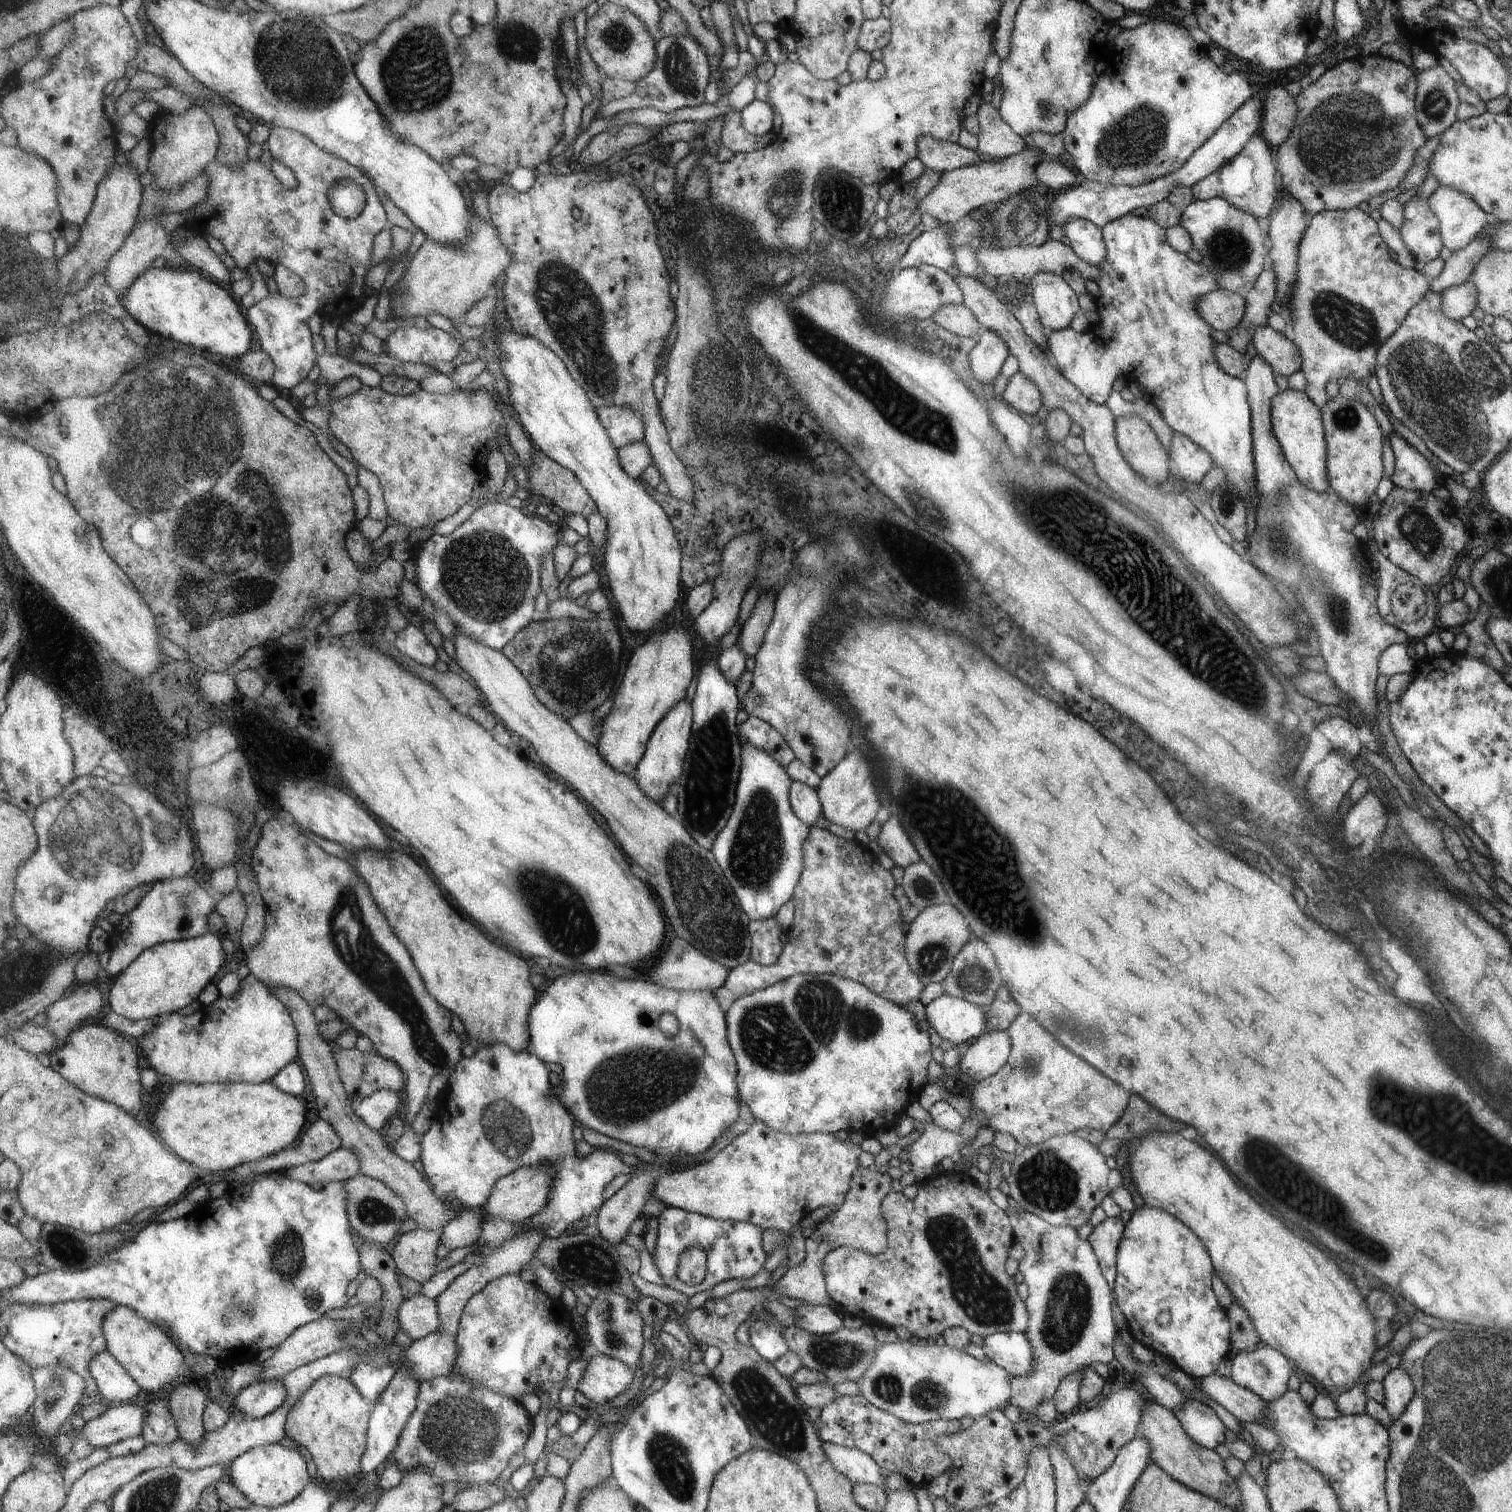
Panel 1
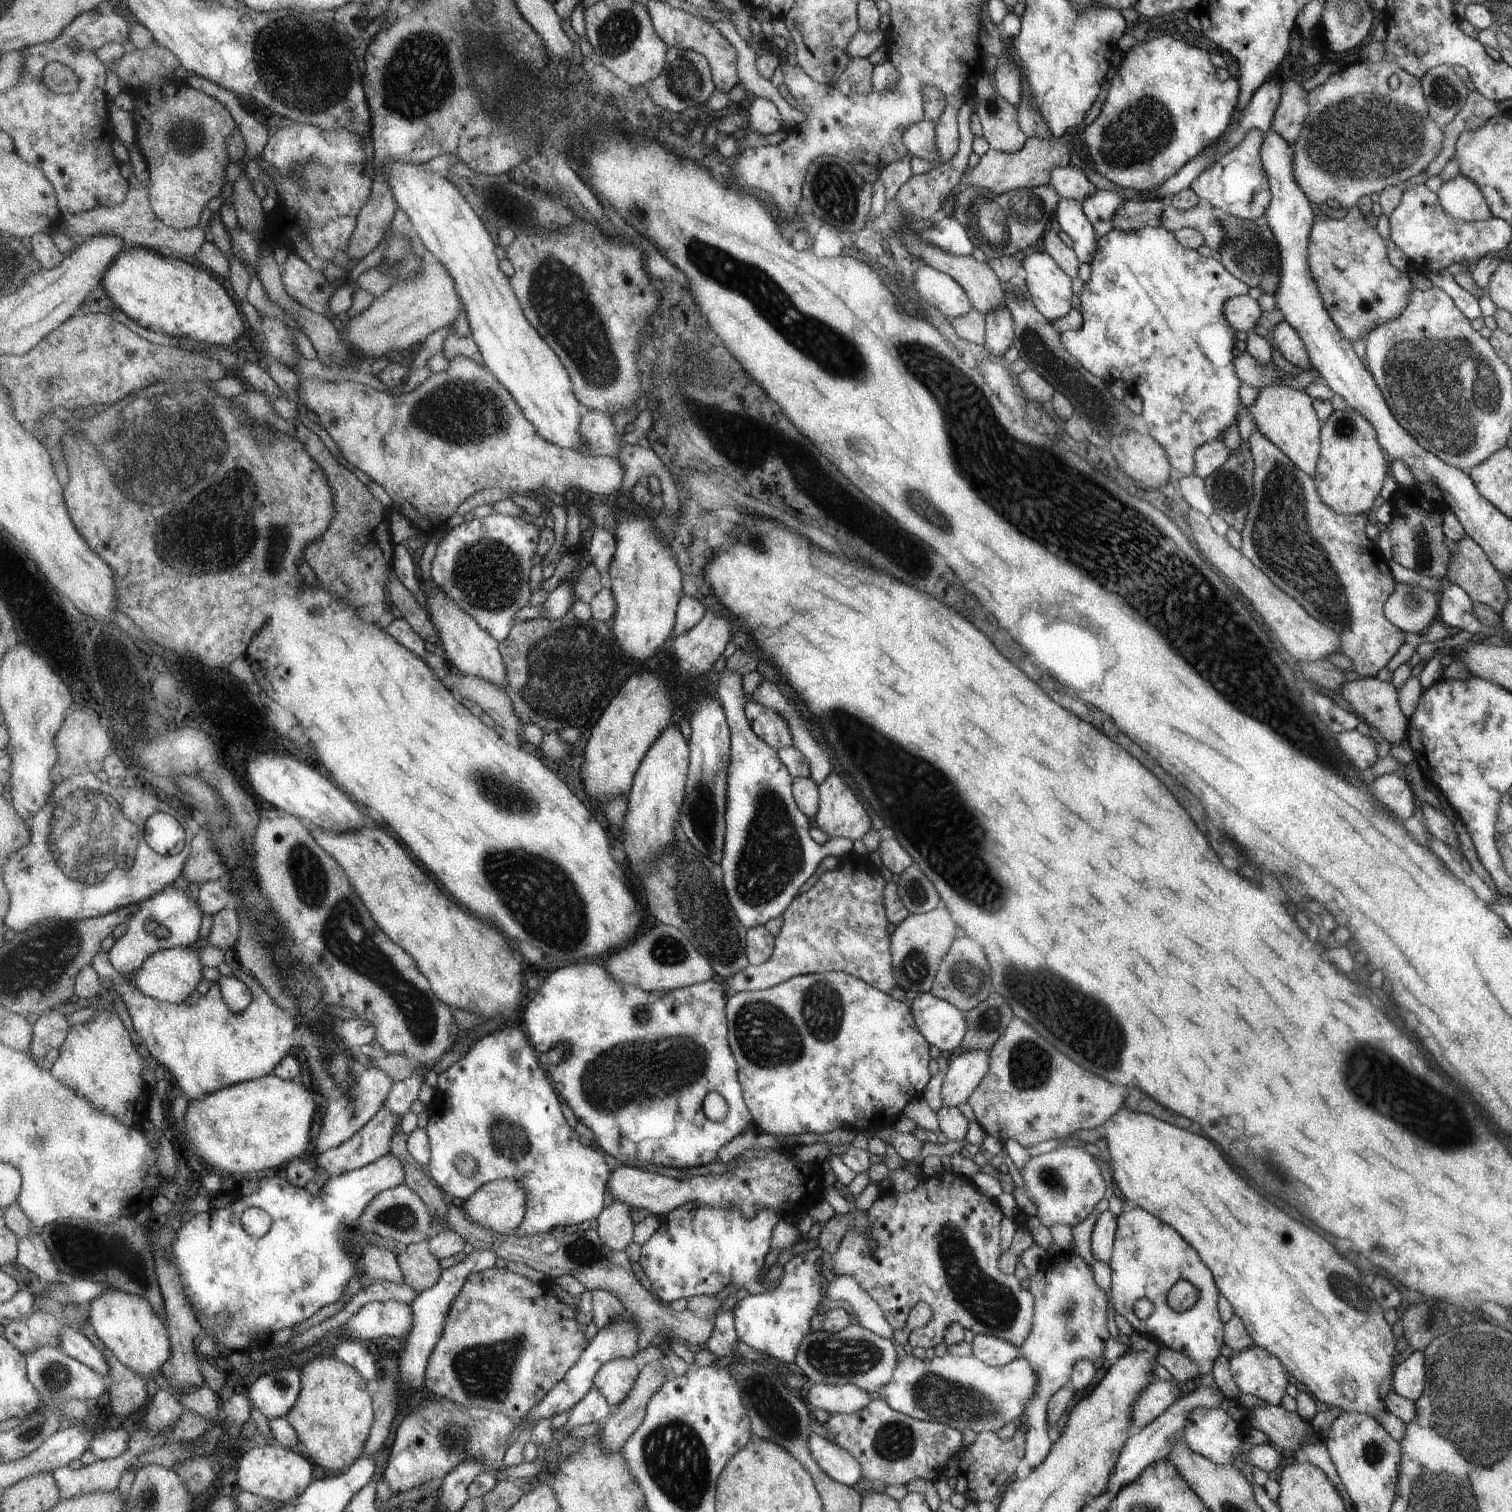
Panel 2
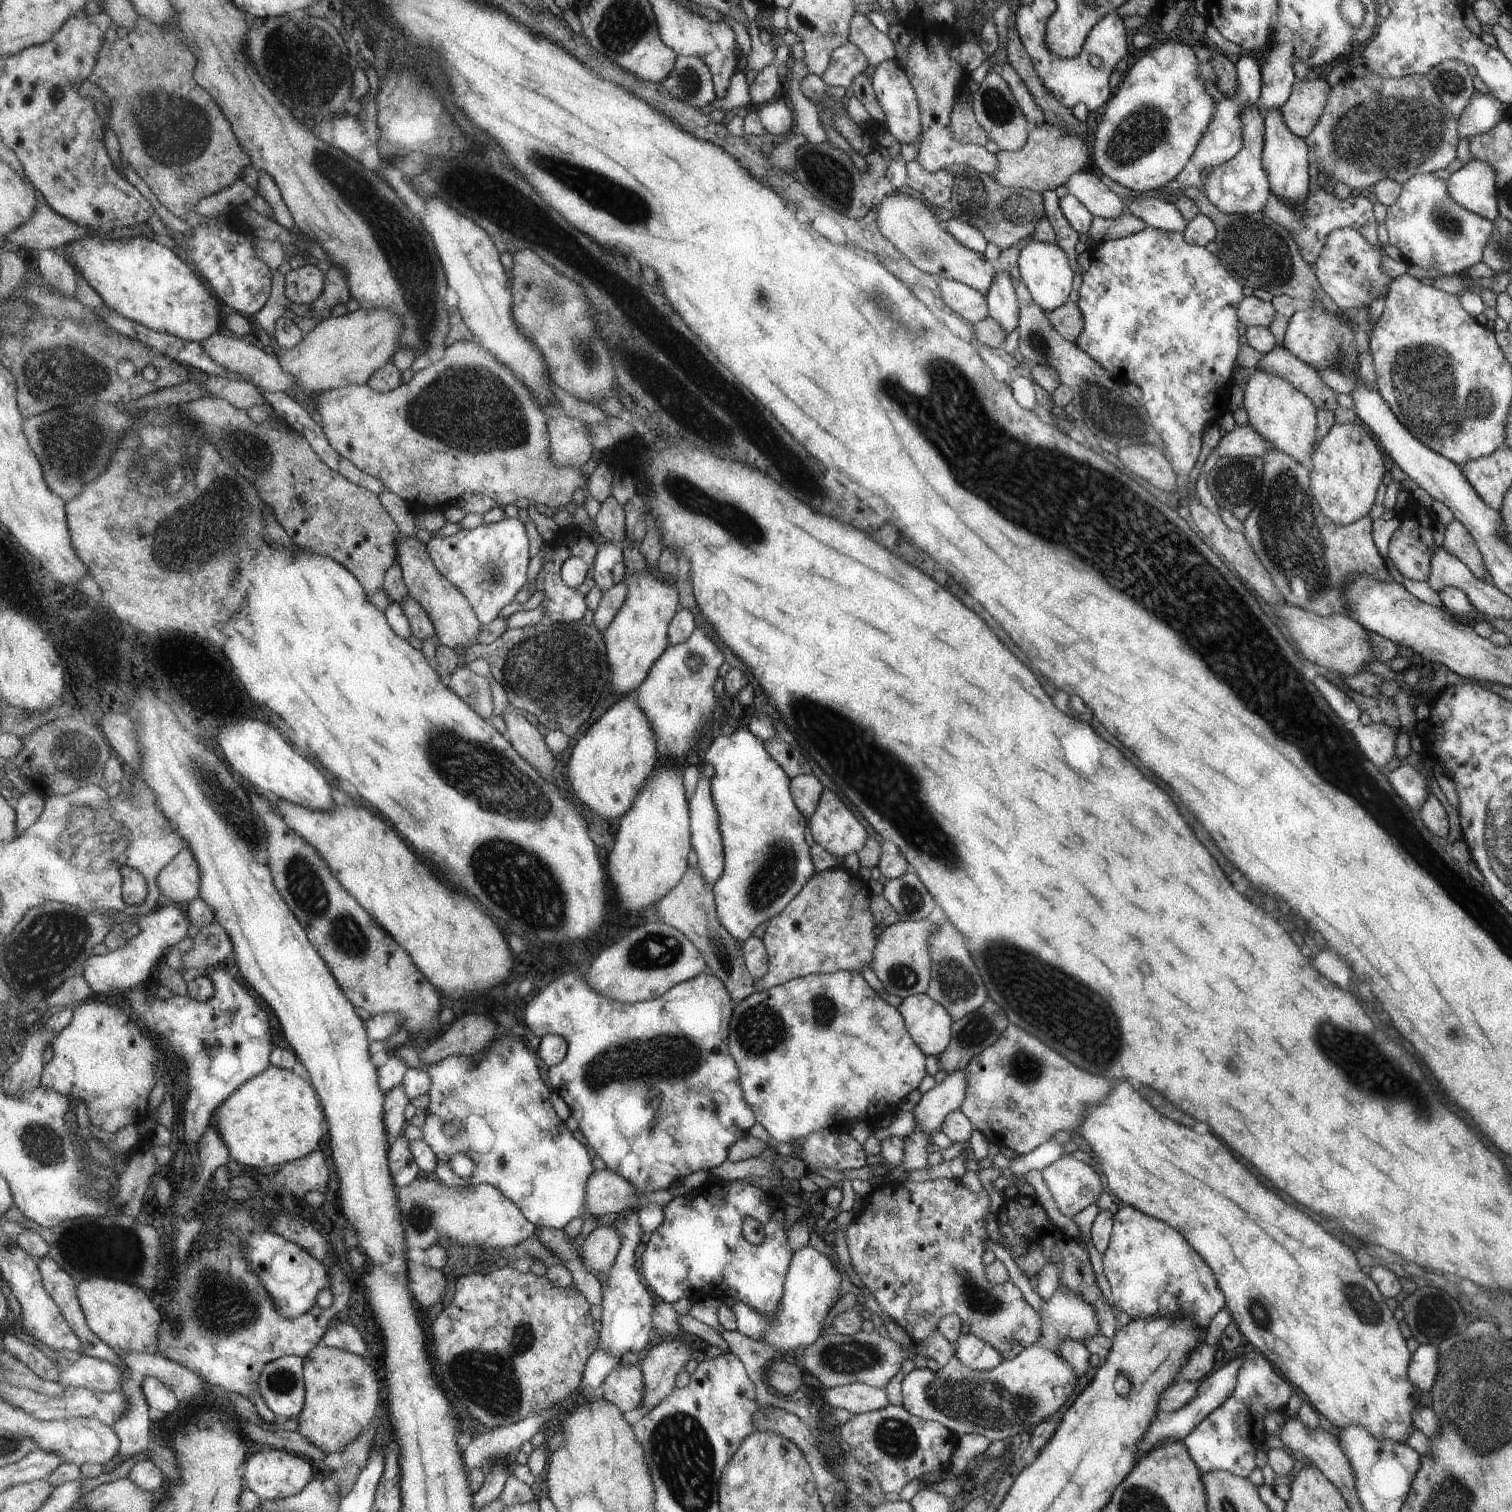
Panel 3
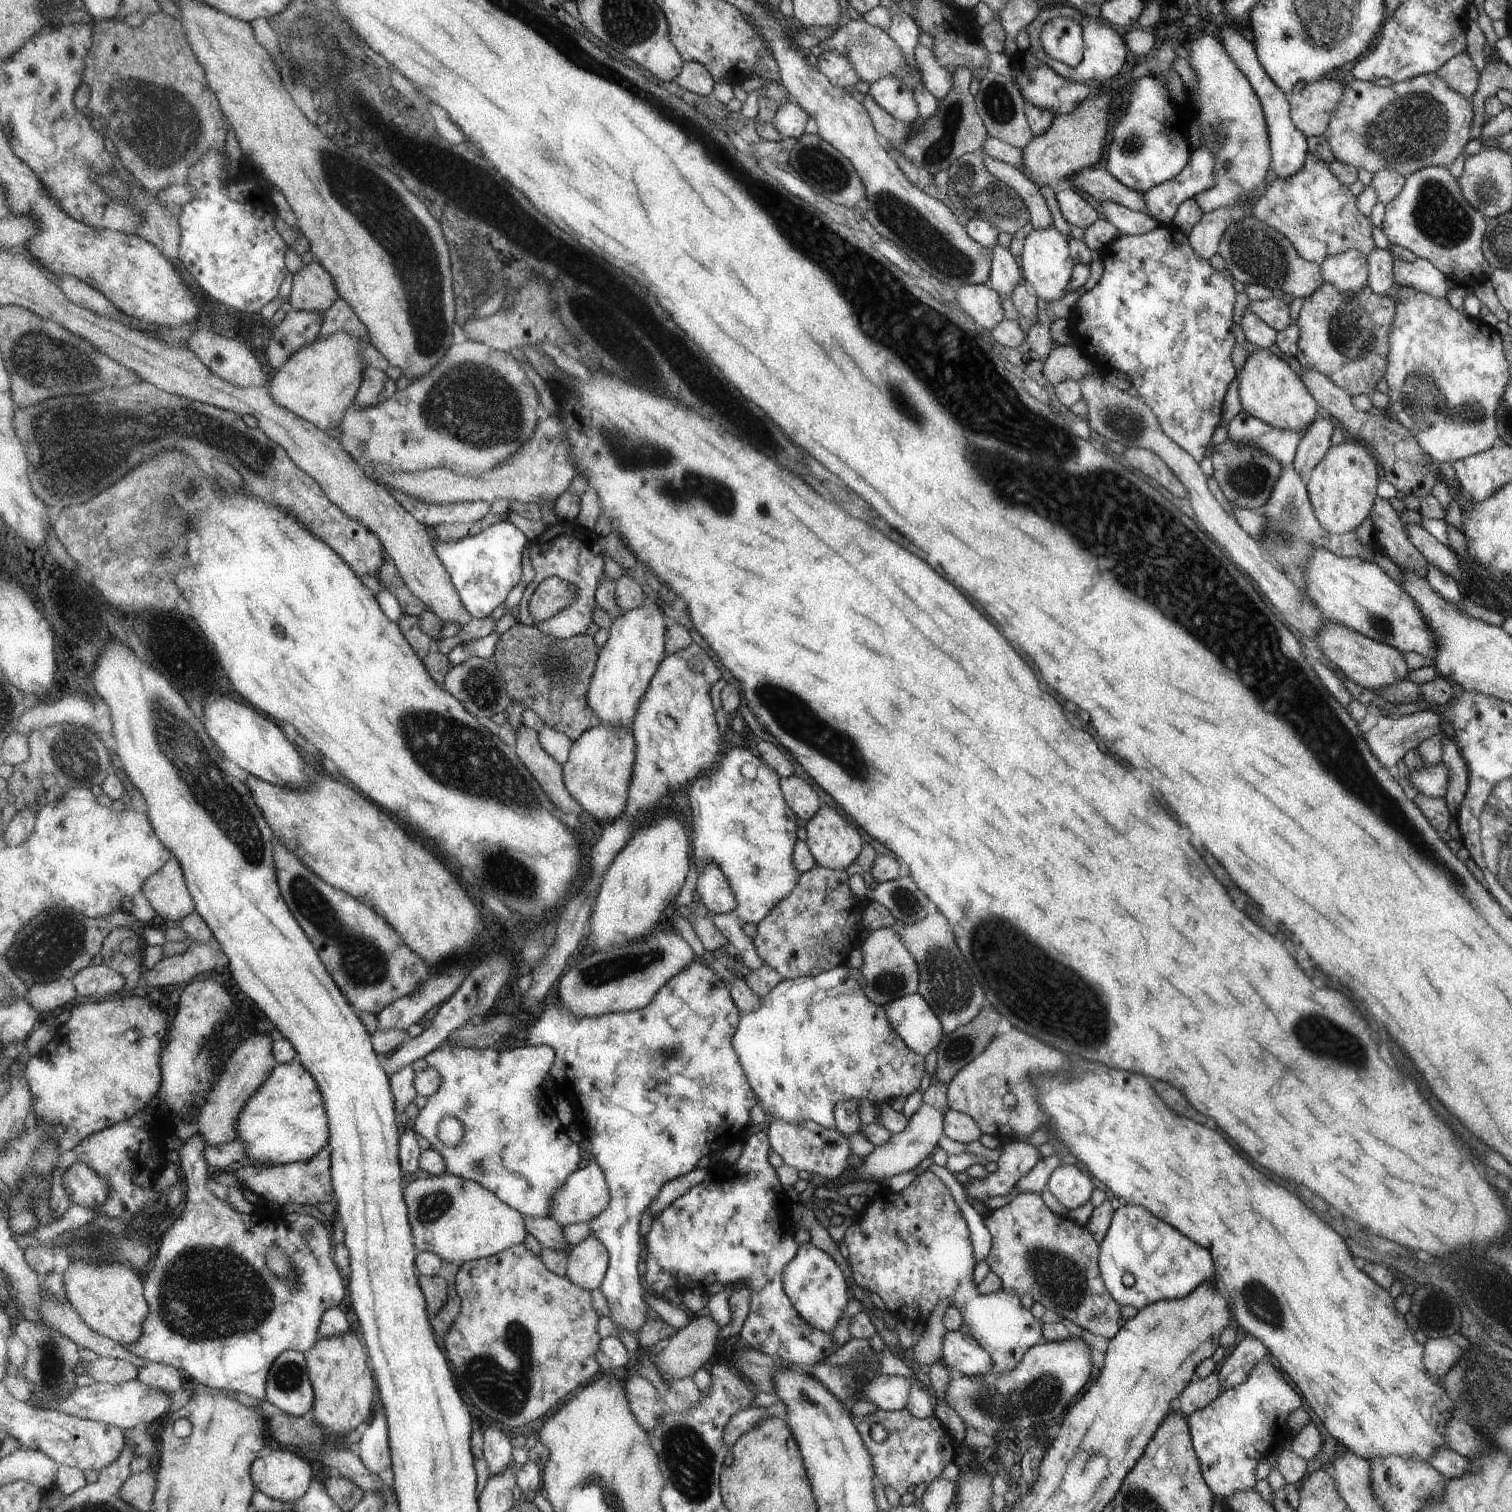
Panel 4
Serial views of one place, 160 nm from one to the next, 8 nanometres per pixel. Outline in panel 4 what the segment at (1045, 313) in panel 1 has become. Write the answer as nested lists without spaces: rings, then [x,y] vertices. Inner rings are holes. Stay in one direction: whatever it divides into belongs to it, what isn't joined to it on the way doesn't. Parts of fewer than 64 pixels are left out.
[[[1053,225],[1044,229],[1032,229],[1024,238],[1021,251],[1021,277],[1032,284],[1035,296],[1046,303],[1056,302],[1067,292],[1067,281],[1073,268],[1067,250],[1067,241]]]

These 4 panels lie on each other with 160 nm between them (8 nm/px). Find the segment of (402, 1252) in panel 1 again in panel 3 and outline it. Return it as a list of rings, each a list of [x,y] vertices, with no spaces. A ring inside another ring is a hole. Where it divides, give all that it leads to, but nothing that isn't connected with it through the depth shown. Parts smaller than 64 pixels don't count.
[[[409,1261],[408,1266],[414,1298],[426,1309],[434,1307],[445,1296],[448,1286],[445,1274],[441,1269],[414,1261]]]

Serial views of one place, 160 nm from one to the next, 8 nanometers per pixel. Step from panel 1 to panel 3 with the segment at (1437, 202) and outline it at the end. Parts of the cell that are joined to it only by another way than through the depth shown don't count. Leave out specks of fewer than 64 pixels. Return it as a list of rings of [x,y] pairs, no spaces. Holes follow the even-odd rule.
[[[1471,156],[1447,181],[1450,197],[1459,206],[1492,221],[1499,217],[1494,167]]]

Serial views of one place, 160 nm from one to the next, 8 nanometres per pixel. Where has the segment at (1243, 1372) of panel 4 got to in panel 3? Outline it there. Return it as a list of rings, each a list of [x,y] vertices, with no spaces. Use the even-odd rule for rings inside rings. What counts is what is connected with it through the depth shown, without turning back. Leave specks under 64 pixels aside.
[[[1237,1355],[1218,1370],[1214,1370],[1211,1374],[1205,1376],[1197,1387],[1196,1395],[1185,1403],[1185,1406],[1182,1406],[1179,1410],[1162,1414],[1155,1418],[1150,1424],[1150,1428],[1146,1430],[1146,1434],[1142,1436],[1142,1441],[1138,1442],[1138,1457],[1143,1453],[1150,1452],[1151,1449],[1154,1449],[1155,1445],[1161,1445],[1163,1441],[1186,1437],[1194,1429],[1194,1426],[1197,1426],[1209,1412],[1215,1410],[1217,1406],[1234,1392],[1235,1385],[1237,1384],[1237,1370],[1241,1366],[1242,1356]]]

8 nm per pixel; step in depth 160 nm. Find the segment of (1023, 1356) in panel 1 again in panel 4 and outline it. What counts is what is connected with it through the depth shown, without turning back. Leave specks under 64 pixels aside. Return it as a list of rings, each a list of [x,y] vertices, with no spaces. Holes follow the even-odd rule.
[[[945,1331],[941,1347],[940,1363],[972,1377],[973,1374],[989,1373],[992,1365],[990,1355],[969,1334]]]

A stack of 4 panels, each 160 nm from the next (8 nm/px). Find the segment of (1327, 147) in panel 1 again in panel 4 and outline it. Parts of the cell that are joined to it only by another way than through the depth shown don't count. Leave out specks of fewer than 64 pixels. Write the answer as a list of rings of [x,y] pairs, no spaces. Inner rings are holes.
[[[1435,73],[1415,75],[1413,78],[1395,81],[1387,87],[1376,86],[1371,81],[1352,79],[1345,84],[1345,92],[1323,135],[1336,160],[1356,169],[1364,168],[1373,175],[1378,170],[1389,169],[1406,178],[1423,167],[1451,164],[1469,142],[1473,115],[1467,99],[1447,86]]]

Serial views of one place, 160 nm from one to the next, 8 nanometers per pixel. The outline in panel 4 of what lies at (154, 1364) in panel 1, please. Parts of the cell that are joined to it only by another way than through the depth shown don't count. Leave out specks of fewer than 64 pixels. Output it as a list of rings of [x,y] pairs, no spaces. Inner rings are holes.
[[[70,1262],[64,1272],[68,1300],[85,1322],[97,1332],[121,1344],[134,1343],[142,1336],[143,1323],[150,1316],[150,1304],[144,1294],[144,1276],[123,1263],[89,1264]]]

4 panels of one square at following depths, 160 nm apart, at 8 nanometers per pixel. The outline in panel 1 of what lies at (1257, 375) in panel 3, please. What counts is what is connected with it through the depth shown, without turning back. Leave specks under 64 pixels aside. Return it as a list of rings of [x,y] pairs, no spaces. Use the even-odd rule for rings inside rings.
[[[1295,389],[1279,391],[1270,406],[1273,432],[1282,447],[1287,462],[1294,467],[1295,474],[1303,486],[1312,491],[1329,491],[1326,474],[1326,437],[1322,426],[1322,413],[1304,393]]]

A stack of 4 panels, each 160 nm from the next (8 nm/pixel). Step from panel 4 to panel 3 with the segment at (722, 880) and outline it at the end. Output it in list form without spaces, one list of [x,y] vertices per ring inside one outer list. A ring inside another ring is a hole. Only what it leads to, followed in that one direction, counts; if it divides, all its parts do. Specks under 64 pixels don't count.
[[[700,776],[690,798],[692,848],[698,857],[698,868],[703,878],[714,890],[715,881],[721,876],[723,853],[718,831],[715,801],[712,795],[712,778]]]

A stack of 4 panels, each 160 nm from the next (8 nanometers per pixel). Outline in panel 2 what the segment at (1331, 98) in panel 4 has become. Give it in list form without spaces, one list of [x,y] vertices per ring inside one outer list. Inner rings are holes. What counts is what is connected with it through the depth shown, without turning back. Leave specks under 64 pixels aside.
[[[1287,80],[1281,83],[1281,98],[1278,108],[1274,110],[1270,129],[1282,135],[1290,144],[1299,136],[1309,113],[1306,94],[1297,82]]]

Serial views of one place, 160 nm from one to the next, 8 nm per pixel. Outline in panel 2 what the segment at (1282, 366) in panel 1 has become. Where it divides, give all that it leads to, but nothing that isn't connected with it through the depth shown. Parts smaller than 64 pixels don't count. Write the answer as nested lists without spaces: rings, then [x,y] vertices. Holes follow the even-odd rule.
[[[1285,321],[1279,322],[1273,329],[1273,349],[1276,348],[1293,368],[1303,371],[1311,368],[1309,354],[1299,338],[1298,331]]]

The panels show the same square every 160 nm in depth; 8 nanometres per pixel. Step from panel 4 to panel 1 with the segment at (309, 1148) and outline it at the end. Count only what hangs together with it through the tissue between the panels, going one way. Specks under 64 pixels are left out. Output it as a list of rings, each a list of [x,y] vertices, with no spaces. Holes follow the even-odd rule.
[[[271,1081],[262,1083],[174,1084],[151,1127],[181,1158],[211,1172],[227,1172],[275,1156],[291,1147],[307,1122],[301,1096],[282,1091]]]

